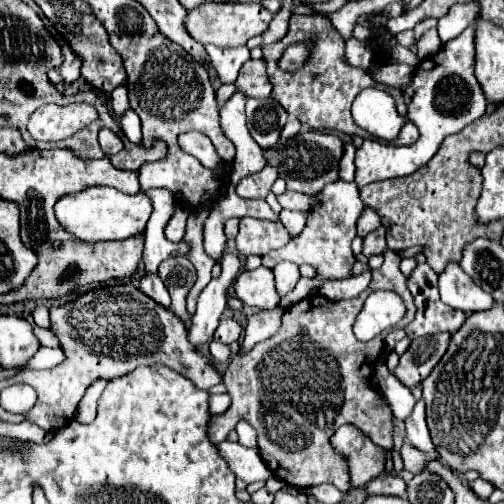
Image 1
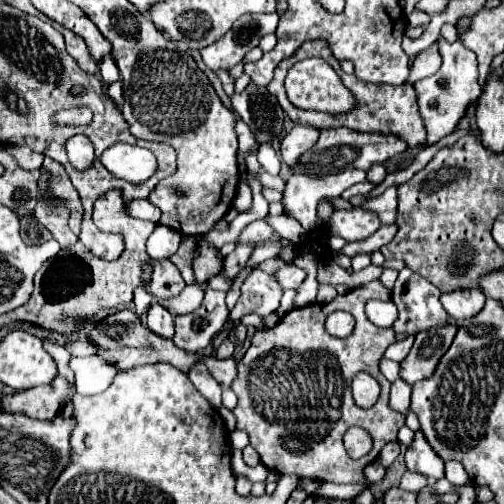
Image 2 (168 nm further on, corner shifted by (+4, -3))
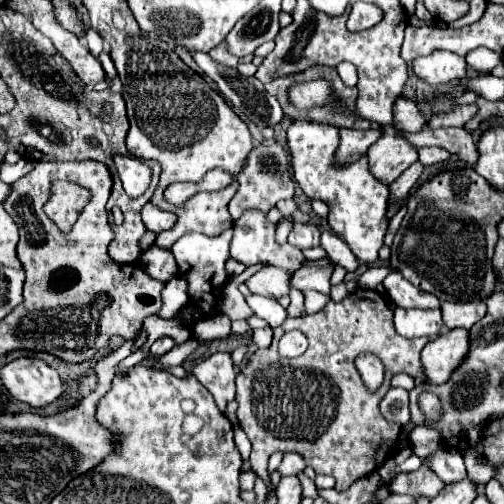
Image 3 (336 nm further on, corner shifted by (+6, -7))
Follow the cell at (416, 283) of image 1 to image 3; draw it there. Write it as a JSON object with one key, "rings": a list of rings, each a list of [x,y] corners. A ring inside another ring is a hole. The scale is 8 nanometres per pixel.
{"rings":[[[392,270],[384,278],[384,288],[392,298],[392,302],[402,308],[438,308],[440,306],[440,300],[434,294],[422,292],[422,288],[416,288],[414,284],[410,284],[398,270]]]}

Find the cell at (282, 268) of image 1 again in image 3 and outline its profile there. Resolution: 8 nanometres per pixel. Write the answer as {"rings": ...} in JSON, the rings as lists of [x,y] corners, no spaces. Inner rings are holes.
{"rings":[[[336,264],[328,266],[304,266],[292,274],[292,286],[298,290],[318,290],[330,294],[330,276]]]}

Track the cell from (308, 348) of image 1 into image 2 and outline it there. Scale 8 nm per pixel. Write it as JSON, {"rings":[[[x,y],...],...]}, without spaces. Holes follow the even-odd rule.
{"rings":[[[372,280],[364,286],[358,286],[354,290],[348,290],[342,296],[336,296],[330,304],[308,304],[304,308],[290,310],[272,330],[256,330],[252,338],[252,346],[244,354],[244,358],[238,362],[238,374],[232,382],[232,390],[238,396],[238,406],[232,410],[236,416],[236,428],[246,430],[250,436],[250,444],[260,454],[260,460],[266,468],[278,472],[278,474],[296,474],[298,478],[318,478],[320,482],[354,482],[354,484],[368,484],[362,470],[366,464],[370,464],[374,458],[378,458],[380,450],[388,442],[396,442],[398,430],[404,426],[404,414],[396,412],[388,404],[388,390],[390,382],[380,374],[378,360],[382,358],[384,350],[394,342],[394,330],[392,328],[378,328],[366,318],[366,302],[368,300],[390,300],[390,288],[386,288],[380,280]],[[334,310],[346,310],[356,318],[354,332],[346,338],[336,338],[326,332],[324,320]],[[360,372],[368,372],[374,376],[382,388],[378,402],[364,410],[356,406],[352,398],[352,378]],[[360,426],[372,436],[372,450],[360,458],[352,460],[342,444],[342,438],[348,428]]]}

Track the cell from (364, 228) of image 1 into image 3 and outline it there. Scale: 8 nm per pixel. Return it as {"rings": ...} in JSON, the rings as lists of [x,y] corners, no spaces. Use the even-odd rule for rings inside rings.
{"rings":[[[414,162],[406,172],[402,172],[400,178],[396,178],[396,182],[390,184],[390,202],[396,202],[396,200],[408,196],[410,190],[420,180],[422,172],[424,172],[424,166],[420,162]]]}

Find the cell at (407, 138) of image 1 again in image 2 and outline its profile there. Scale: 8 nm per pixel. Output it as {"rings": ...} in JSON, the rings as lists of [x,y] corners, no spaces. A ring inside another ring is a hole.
{"rings":[[[308,40],[304,42],[296,54],[292,54],[292,58],[288,60],[282,60],[276,70],[274,70],[274,78],[272,82],[268,84],[268,92],[272,92],[280,106],[284,108],[286,116],[296,122],[296,124],[308,124],[308,126],[316,126],[316,128],[340,128],[340,126],[346,126],[350,130],[356,130],[356,132],[384,132],[384,134],[394,134],[398,138],[402,138],[404,142],[408,142],[410,148],[418,148],[420,144],[424,144],[426,140],[426,130],[424,130],[424,124],[420,120],[420,114],[418,114],[418,106],[416,106],[416,94],[414,94],[414,88],[412,84],[402,84],[402,86],[390,86],[390,84],[368,84],[368,82],[362,82],[350,74],[344,74],[338,66],[338,60],[332,56],[332,50],[328,48],[328,44],[324,44],[324,40]],[[312,56],[318,56],[322,60],[326,60],[334,70],[336,74],[340,76],[342,84],[352,92],[352,96],[356,96],[356,108],[352,108],[352,112],[346,112],[344,116],[328,116],[328,112],[310,112],[310,110],[302,110],[302,108],[296,108],[286,92],[284,92],[284,78],[286,78],[286,72],[290,70],[290,66],[294,66],[298,60],[306,60],[306,58],[312,58]]]}

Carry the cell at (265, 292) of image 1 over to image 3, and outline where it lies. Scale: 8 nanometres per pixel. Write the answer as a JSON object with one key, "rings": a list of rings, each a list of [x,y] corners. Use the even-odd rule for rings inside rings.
{"rings":[[[260,268],[248,282],[248,288],[254,294],[268,296],[268,298],[282,298],[290,294],[290,274],[282,268]]]}

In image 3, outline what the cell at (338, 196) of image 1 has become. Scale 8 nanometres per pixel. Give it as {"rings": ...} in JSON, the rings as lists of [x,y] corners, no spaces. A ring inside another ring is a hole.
{"rings":[[[270,140],[270,142],[262,142],[258,146],[252,148],[252,152],[248,154],[248,162],[246,162],[248,168],[244,168],[236,180],[240,184],[236,196],[232,198],[230,202],[230,214],[232,218],[238,218],[240,212],[248,210],[248,208],[260,208],[262,212],[268,212],[278,200],[284,200],[284,198],[292,198],[294,196],[294,178],[288,172],[282,172],[274,166],[290,166],[290,160],[288,160],[288,152],[282,144]]]}

